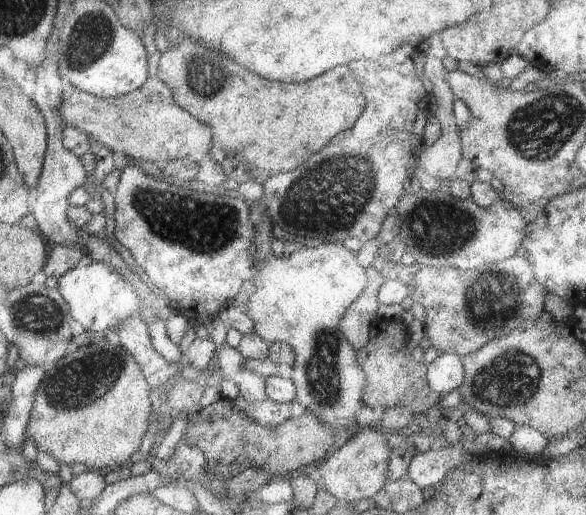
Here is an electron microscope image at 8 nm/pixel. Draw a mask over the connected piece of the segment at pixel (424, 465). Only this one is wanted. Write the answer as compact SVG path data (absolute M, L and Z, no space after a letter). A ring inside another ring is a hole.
M461 443L439 446L437 450L416 455L410 465L410 477L422 490L442 484L450 471L464 463L472 463L475 455L466 453Z

